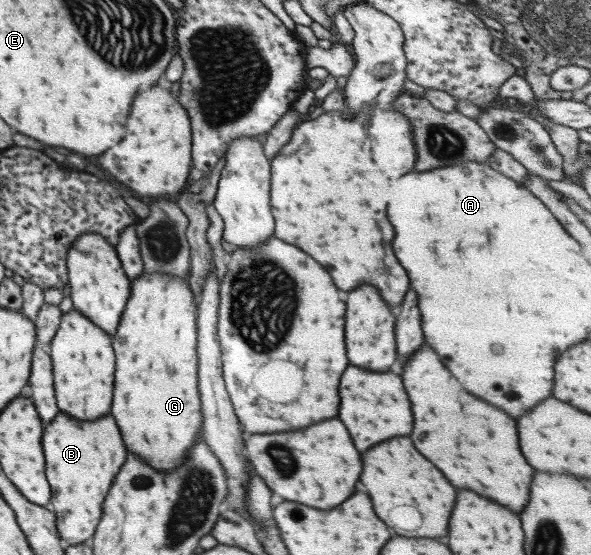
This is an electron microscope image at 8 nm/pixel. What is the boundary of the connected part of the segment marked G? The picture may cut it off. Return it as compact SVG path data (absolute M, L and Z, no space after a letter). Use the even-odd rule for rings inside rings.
M142 272L129 284L129 298L125 302L119 324L111 344L114 352L114 383L112 386L111 416L127 452L133 452L141 462L153 470L167 474L181 466L189 450L202 432L202 416L196 381L196 304L186 277Z

